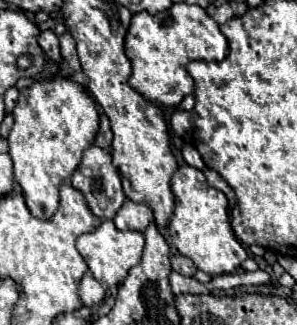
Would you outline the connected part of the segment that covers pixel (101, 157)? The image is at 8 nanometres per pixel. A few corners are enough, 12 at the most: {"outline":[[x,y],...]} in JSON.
{"outline":[[84,151],[72,185],[90,211],[114,219],[126,199],[110,153]]}

